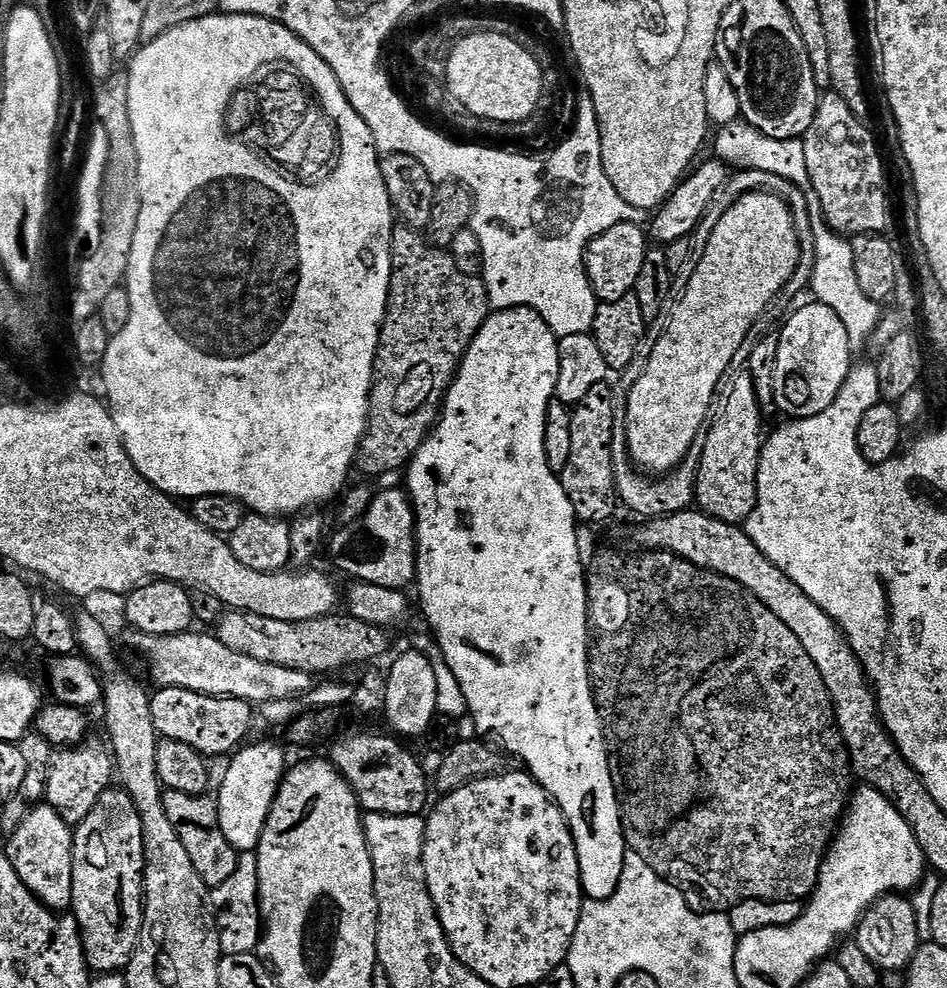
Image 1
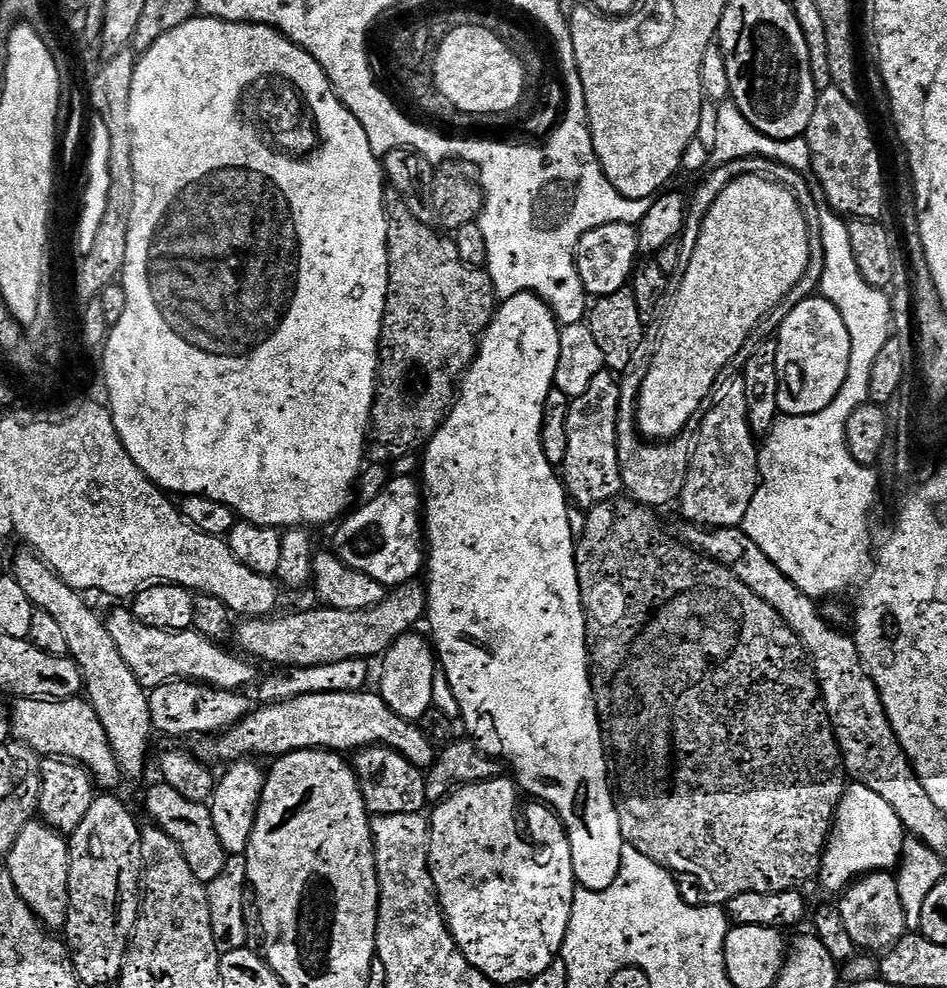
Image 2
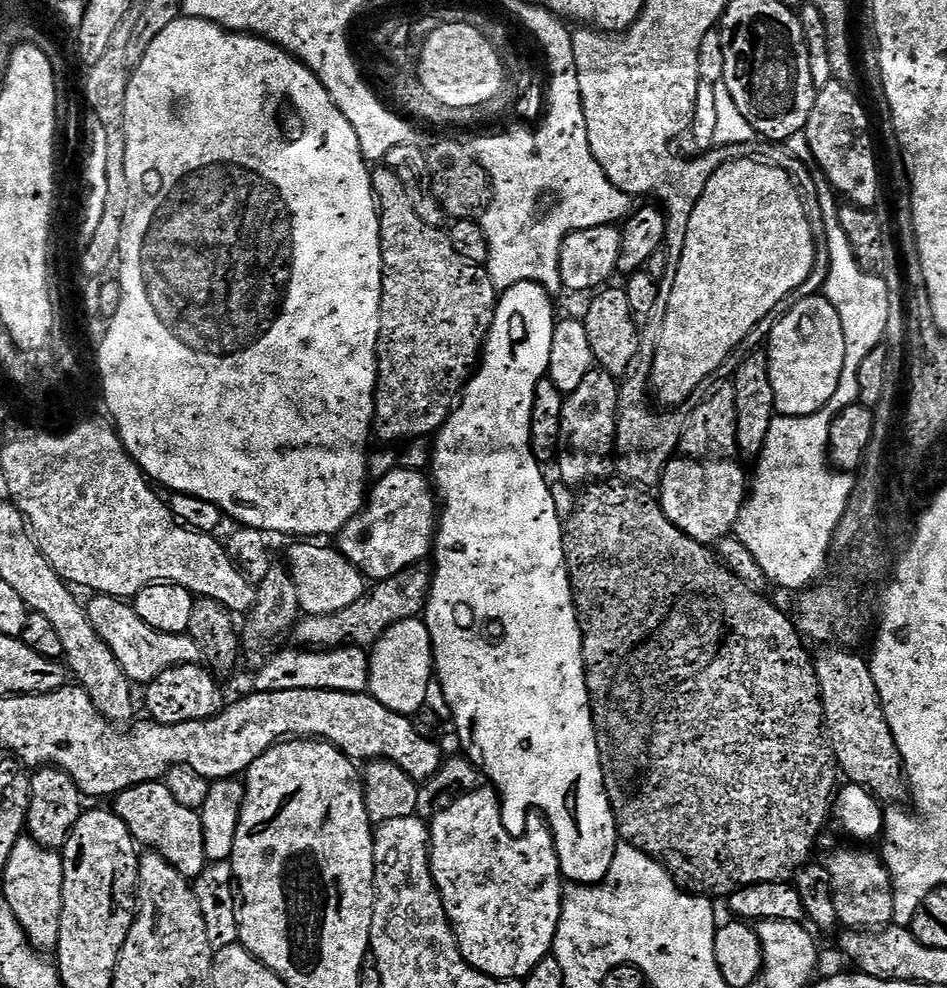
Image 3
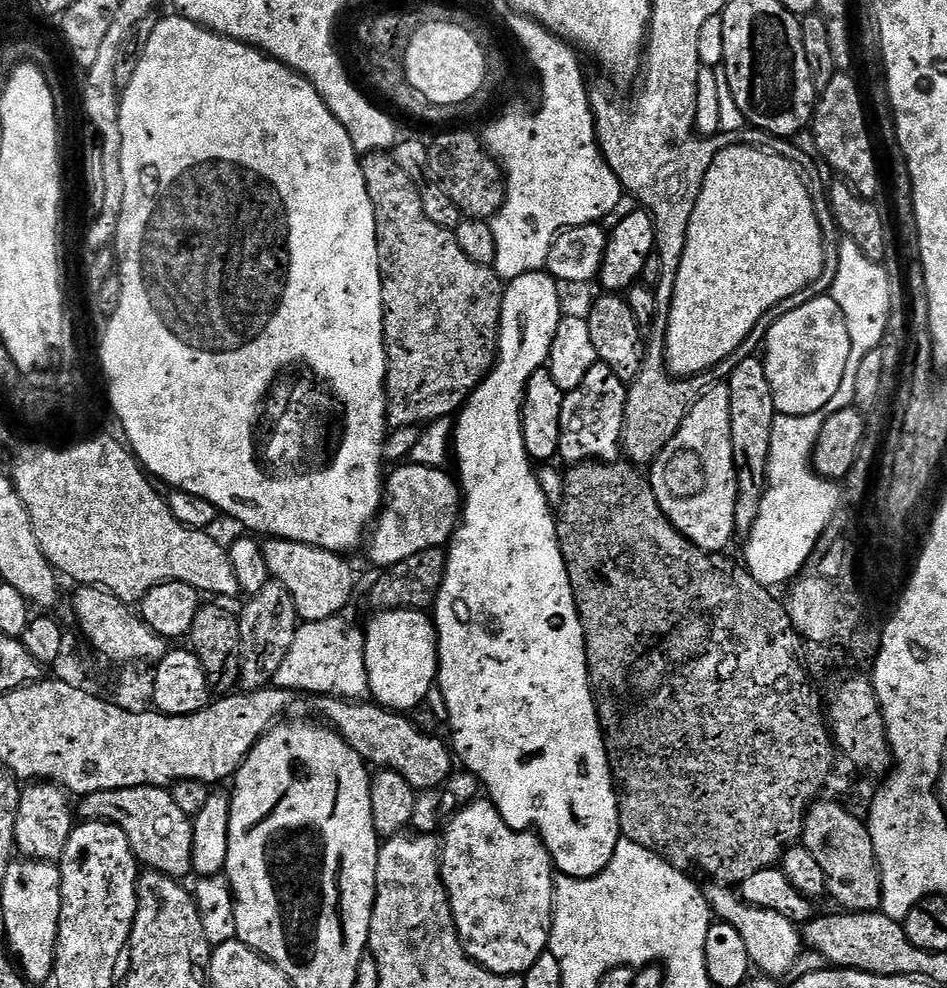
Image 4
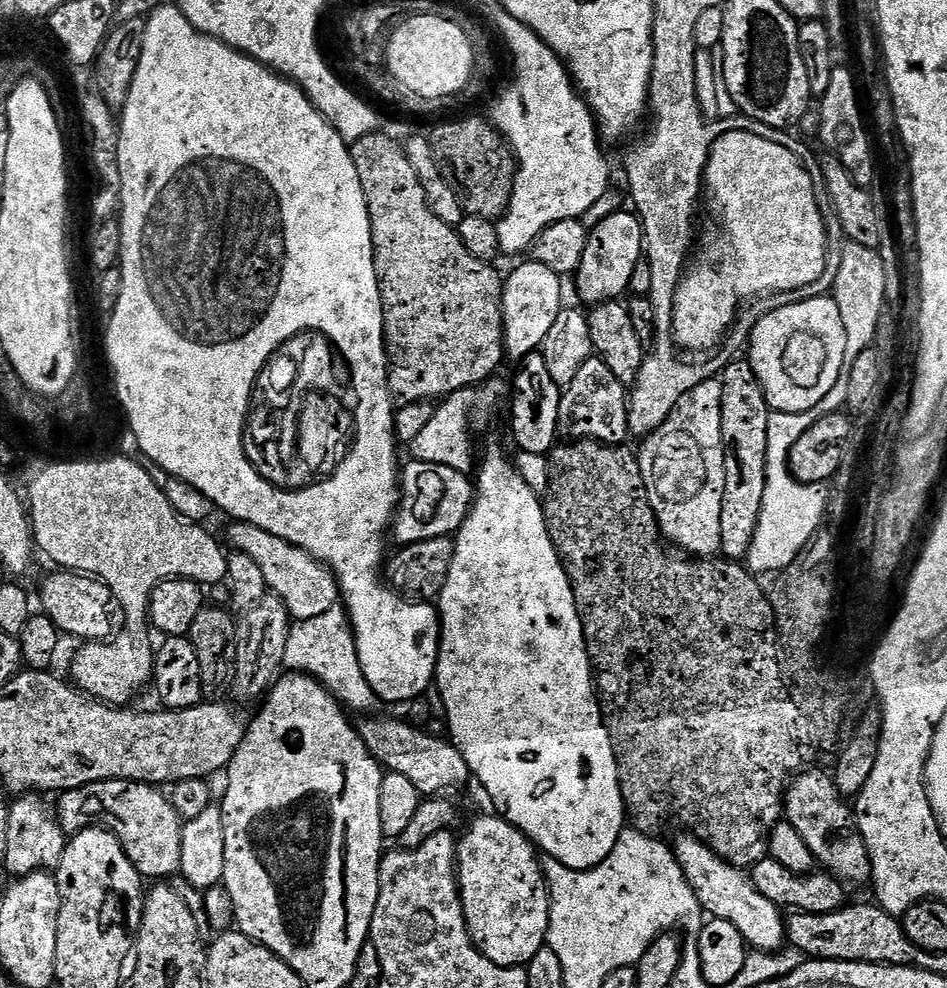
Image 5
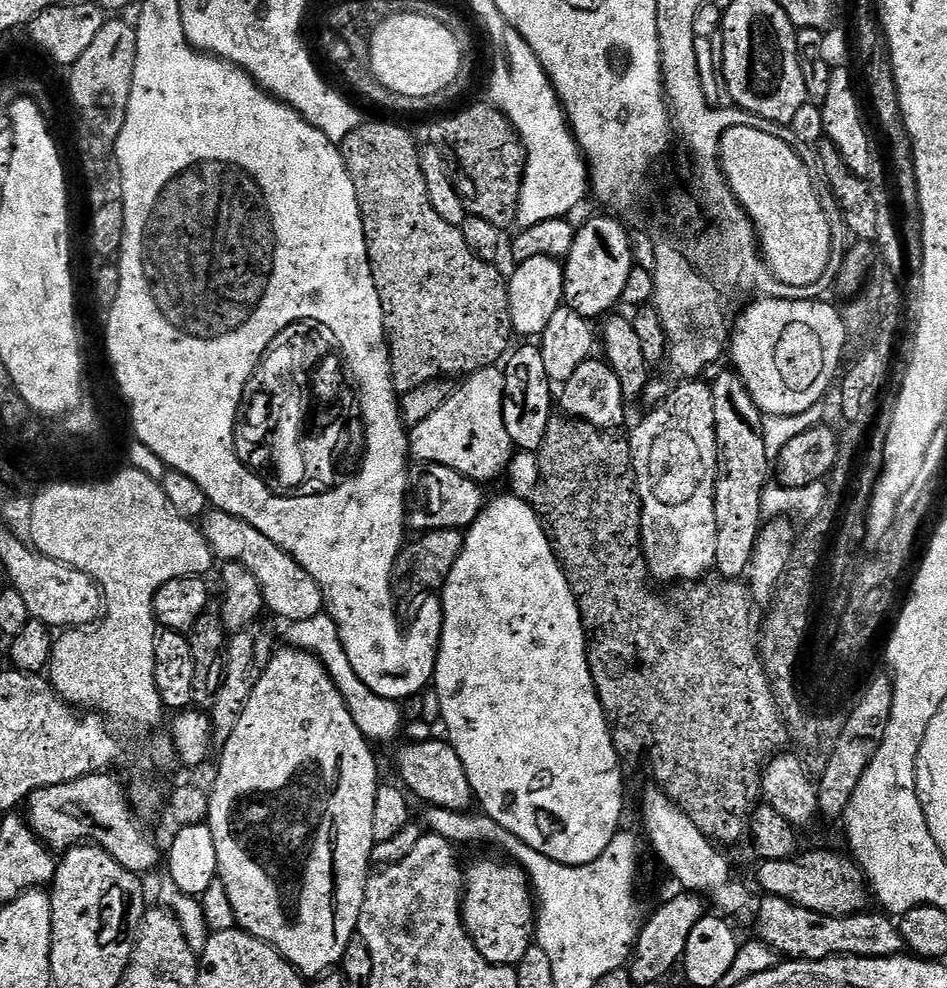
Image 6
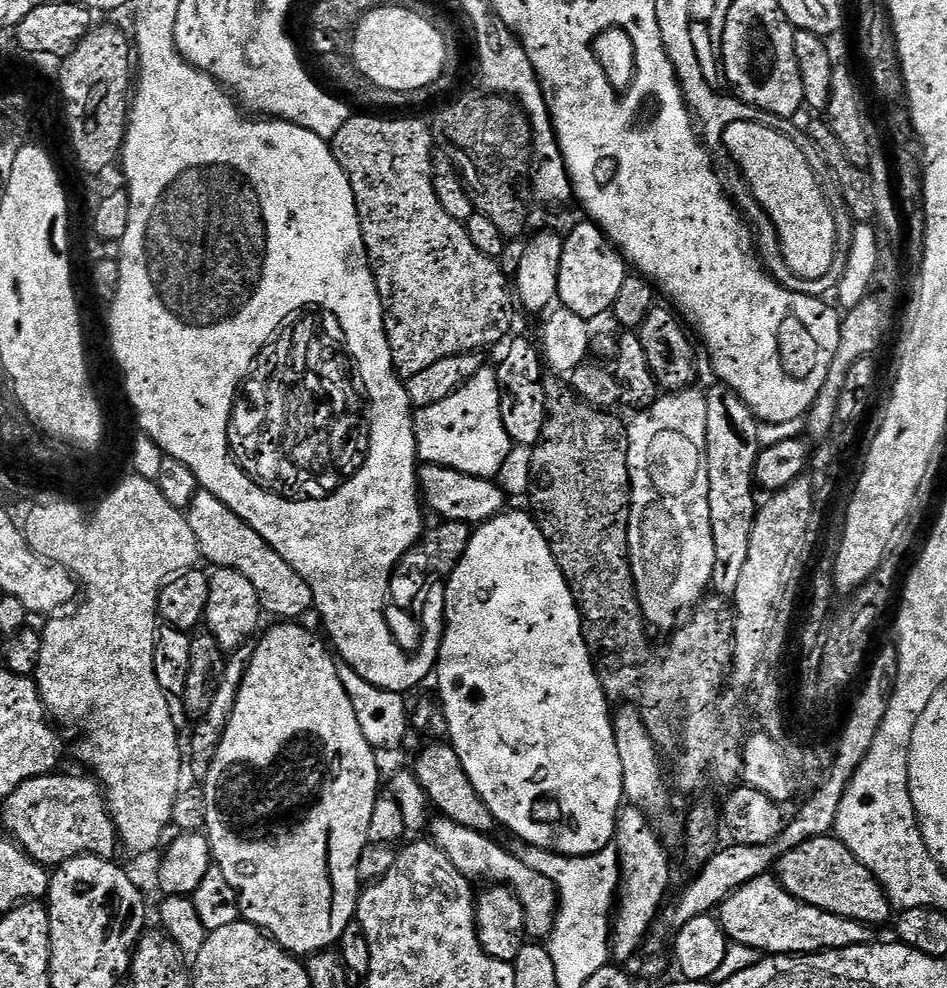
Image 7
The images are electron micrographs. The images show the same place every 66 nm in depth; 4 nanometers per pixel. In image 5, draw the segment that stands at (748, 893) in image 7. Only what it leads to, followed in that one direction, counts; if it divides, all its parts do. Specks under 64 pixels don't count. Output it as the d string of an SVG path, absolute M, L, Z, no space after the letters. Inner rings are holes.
M872 902L856 904L853 908L845 906L837 912L796 912L789 915L786 940L805 957L818 960L912 966L917 963L918 957L918 949L904 936L901 921Z

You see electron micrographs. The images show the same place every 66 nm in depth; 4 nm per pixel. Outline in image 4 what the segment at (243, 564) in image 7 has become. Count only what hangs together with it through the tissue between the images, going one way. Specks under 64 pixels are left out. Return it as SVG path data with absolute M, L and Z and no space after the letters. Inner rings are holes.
M279 538L265 539L262 547L269 577L290 590L290 598L294 598L296 614L301 621L322 622L345 611L356 588L356 576L343 555L316 548L313 544Z

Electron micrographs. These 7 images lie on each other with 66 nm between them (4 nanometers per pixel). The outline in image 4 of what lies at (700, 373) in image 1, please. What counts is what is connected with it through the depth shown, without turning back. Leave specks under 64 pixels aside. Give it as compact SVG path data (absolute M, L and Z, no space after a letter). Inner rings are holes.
M732 144L724 148L716 157L711 157L709 169L706 170L705 180L702 182L701 193L698 194L694 214L690 214L690 226L686 230L686 250L682 254L682 262L678 264L678 282L674 282L674 298L670 306L670 322L666 330L666 362L671 375L677 378L696 378L699 372L708 372L715 364L723 365L728 356L734 354L742 342L747 338L755 323L767 311L778 306L783 299L798 294L803 288L809 288L822 274L824 265L824 237L825 229L820 229L821 213L814 210L814 202L804 184L804 177L800 175L795 163L776 152L763 152L760 148L751 148L748 144Z

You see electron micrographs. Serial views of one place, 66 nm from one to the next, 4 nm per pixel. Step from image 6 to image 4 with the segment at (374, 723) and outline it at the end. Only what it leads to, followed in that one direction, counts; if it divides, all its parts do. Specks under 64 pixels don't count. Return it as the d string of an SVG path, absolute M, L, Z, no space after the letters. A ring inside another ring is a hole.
M341 614L338 616L331 616L322 622L304 622L299 625L294 634L294 642L290 645L290 651L286 654L282 666L278 666L278 674L274 674L272 684L277 688L287 688L300 692L312 692L313 697L317 696L337 696L339 700L354 700L357 702L364 702L369 699L370 693L368 690L368 675L366 674L366 654L364 653L364 632L361 629L356 629L350 621L347 620L347 615Z

